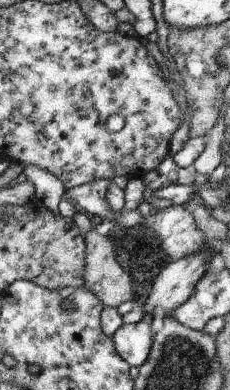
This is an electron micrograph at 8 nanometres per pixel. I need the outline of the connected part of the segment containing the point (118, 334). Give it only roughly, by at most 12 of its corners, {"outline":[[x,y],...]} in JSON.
{"outline":[[143,318],[122,323],[111,338],[129,366],[146,362],[153,341]]}

